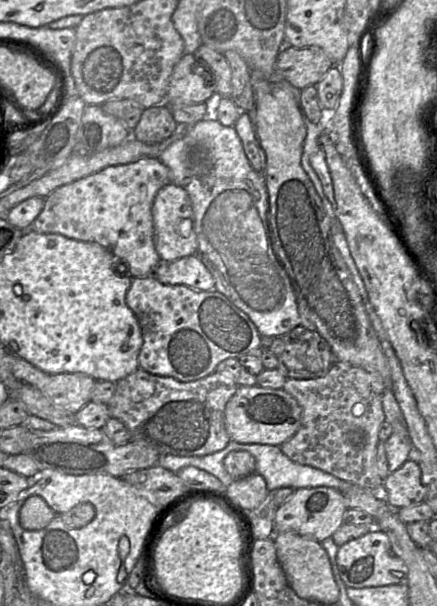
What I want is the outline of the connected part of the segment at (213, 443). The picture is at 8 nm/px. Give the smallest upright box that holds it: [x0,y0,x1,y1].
[107,368,238,457]

